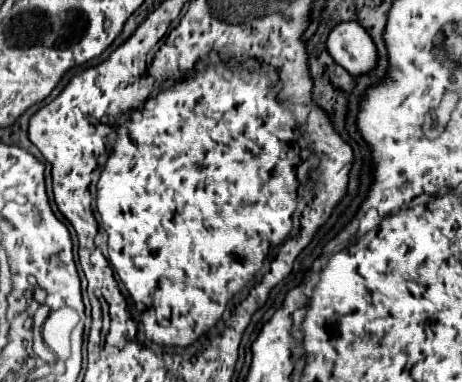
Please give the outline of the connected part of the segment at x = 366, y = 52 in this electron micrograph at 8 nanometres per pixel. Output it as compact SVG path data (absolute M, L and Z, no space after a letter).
M354 20L338 22L326 38L326 48L330 56L354 76L374 68L378 56L372 38Z

